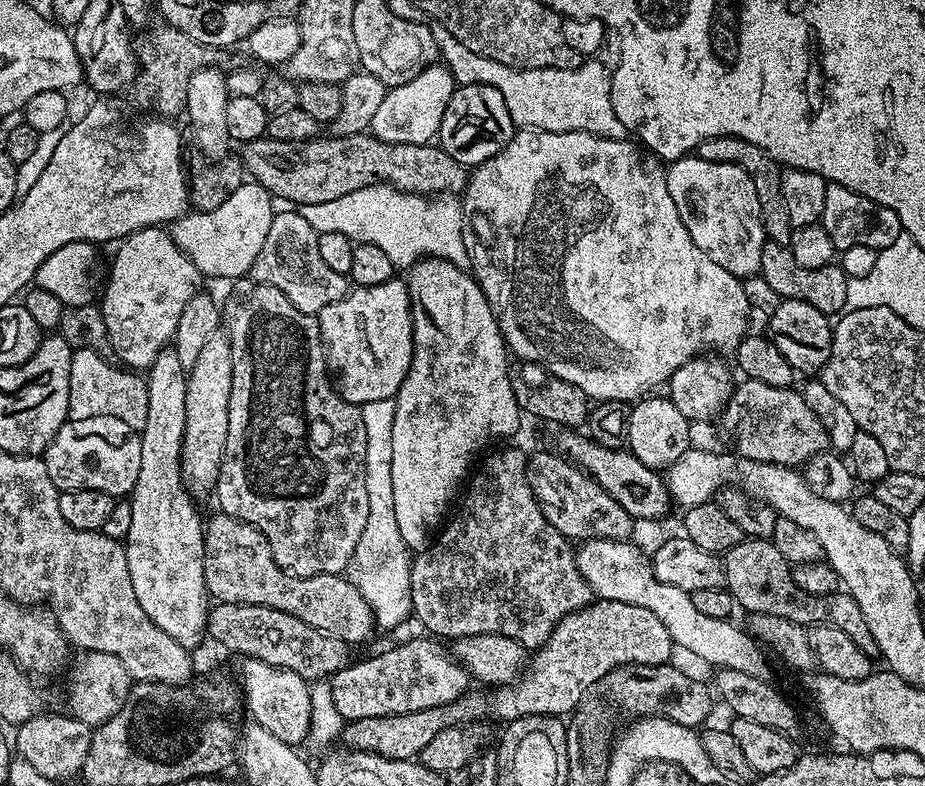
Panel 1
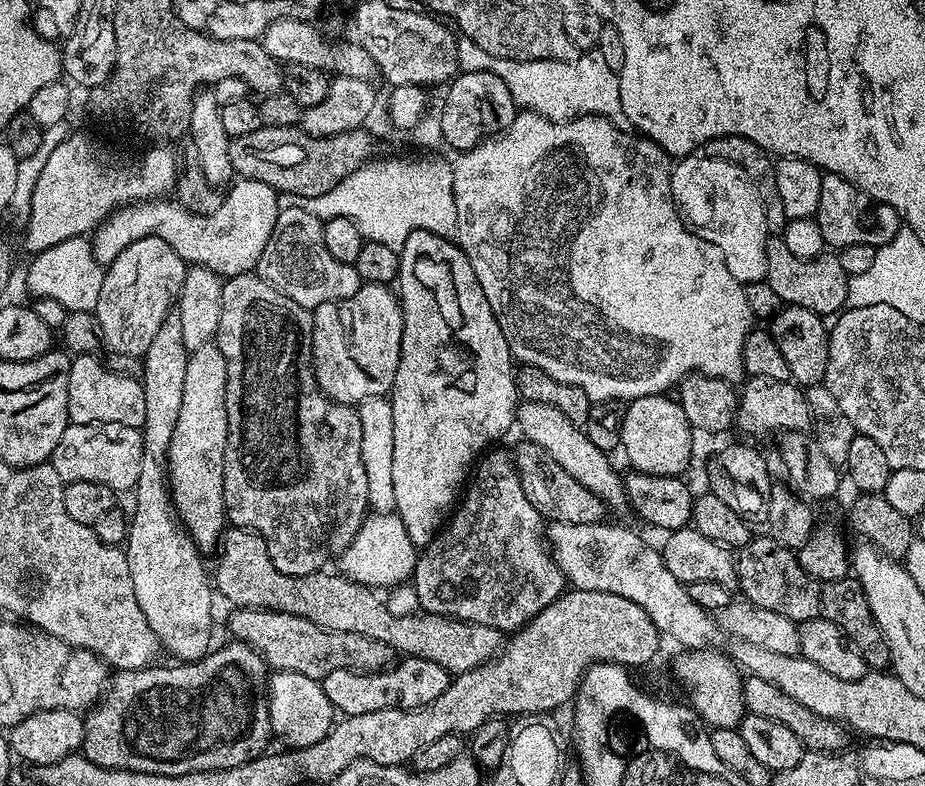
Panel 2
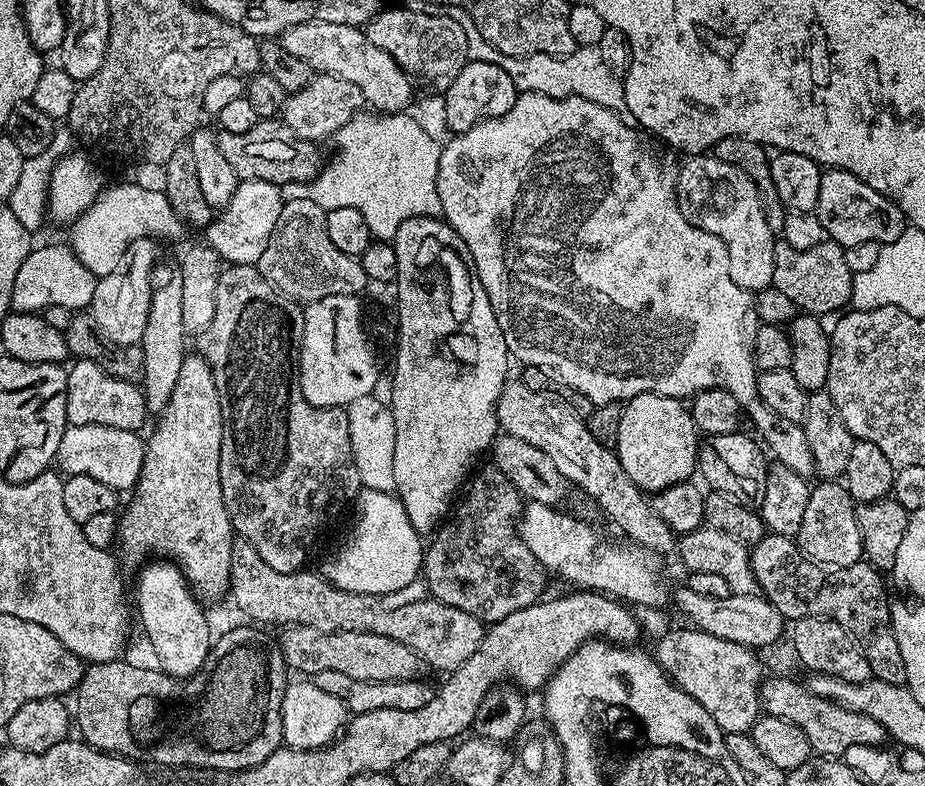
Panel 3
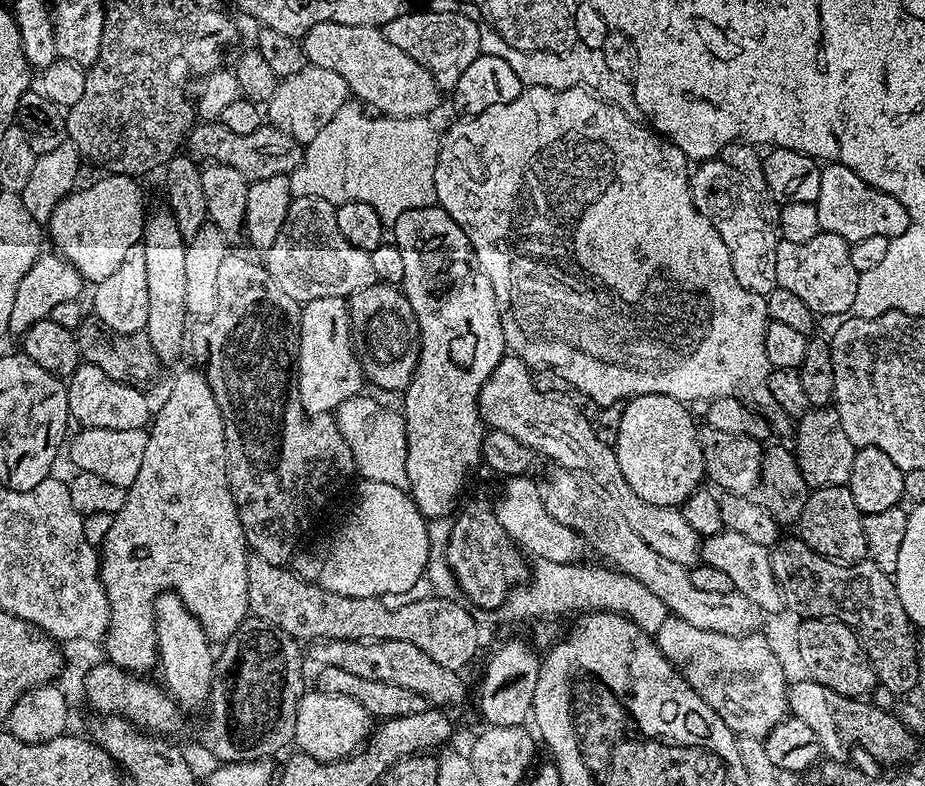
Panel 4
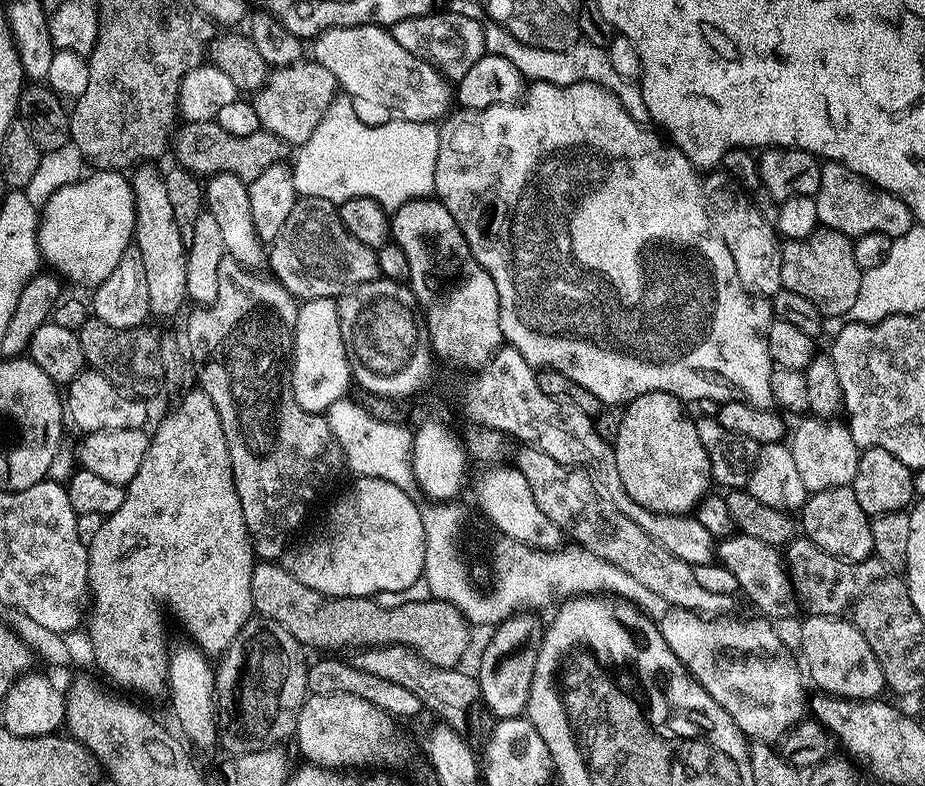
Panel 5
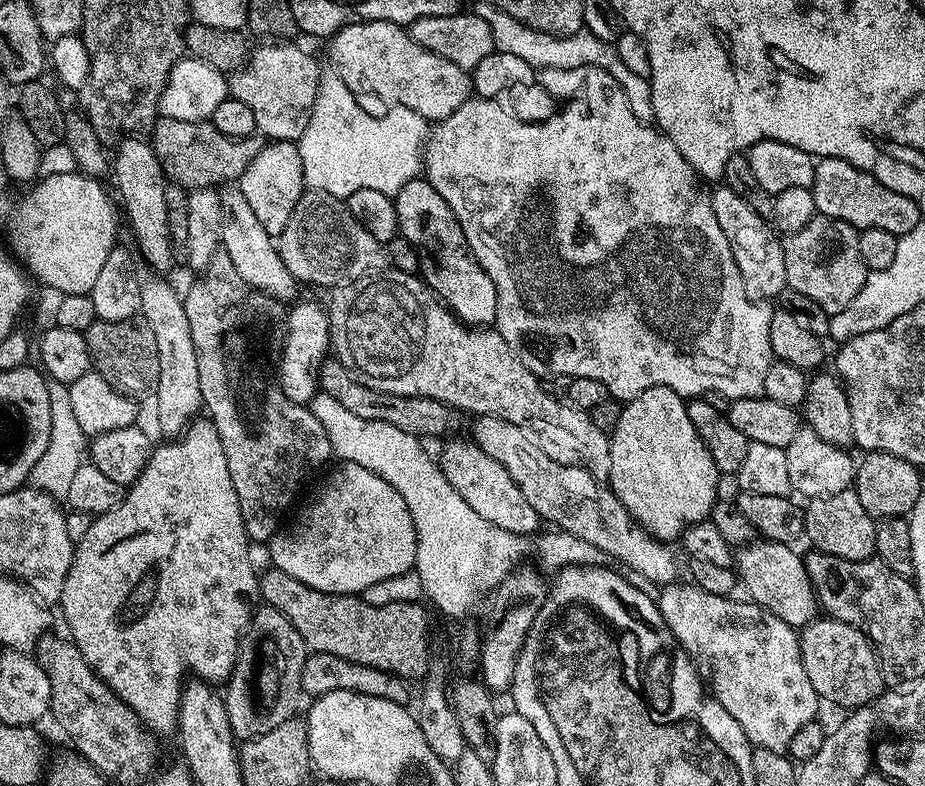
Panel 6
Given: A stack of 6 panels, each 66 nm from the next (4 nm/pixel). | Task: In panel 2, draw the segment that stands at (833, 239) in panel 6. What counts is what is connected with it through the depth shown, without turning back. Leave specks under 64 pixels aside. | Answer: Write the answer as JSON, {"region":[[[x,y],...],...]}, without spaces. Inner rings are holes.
{"region":[[[769,235],[766,246],[766,283],[785,305],[802,306],[806,310],[814,310],[819,316],[831,317],[847,305],[848,278],[846,270],[842,270],[839,255],[821,254],[813,260],[798,258],[790,254],[786,242],[779,235]]]}

